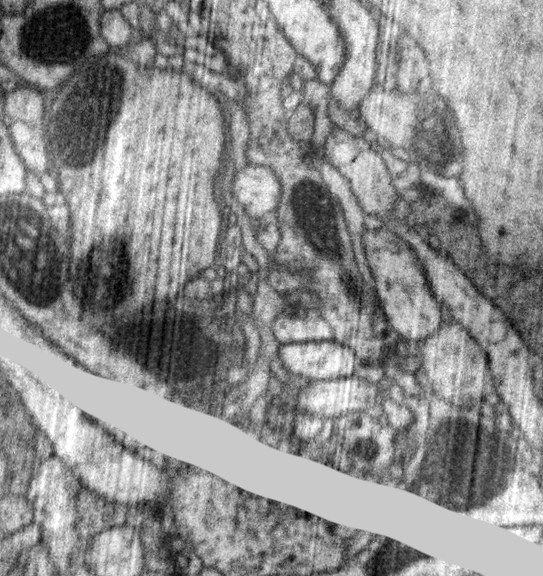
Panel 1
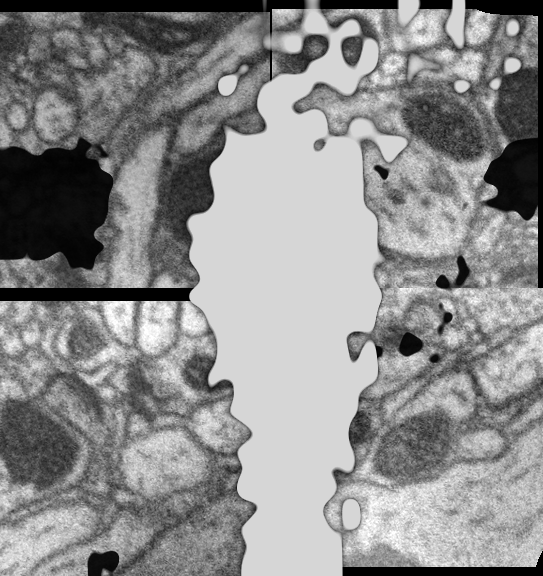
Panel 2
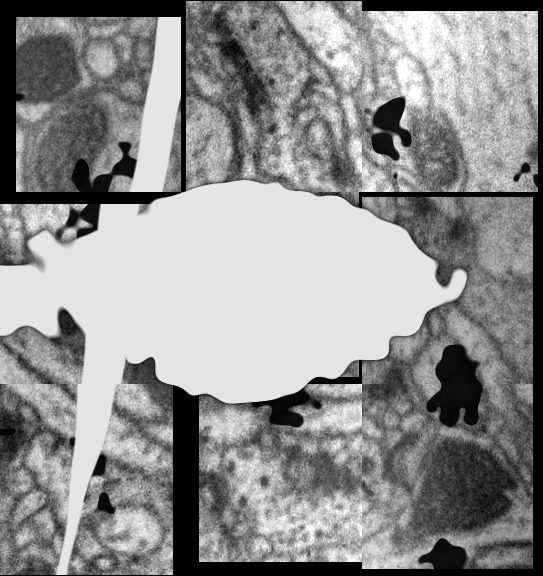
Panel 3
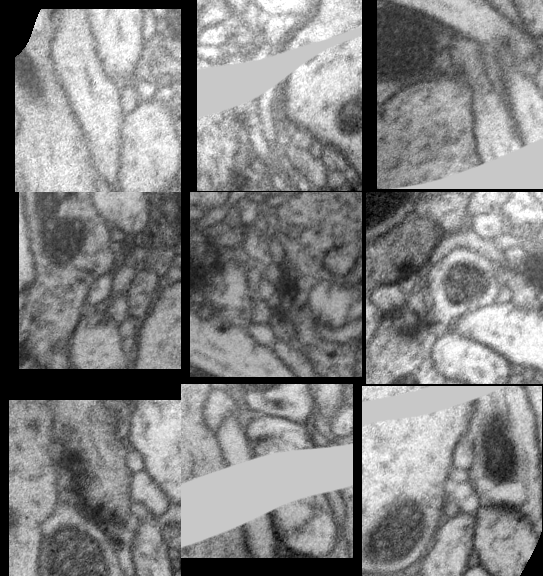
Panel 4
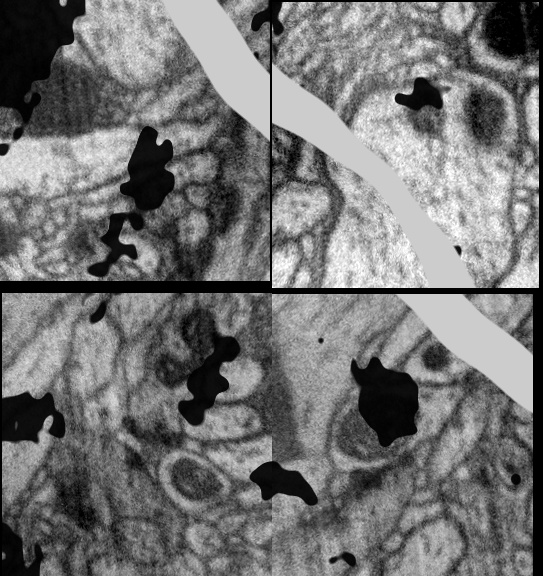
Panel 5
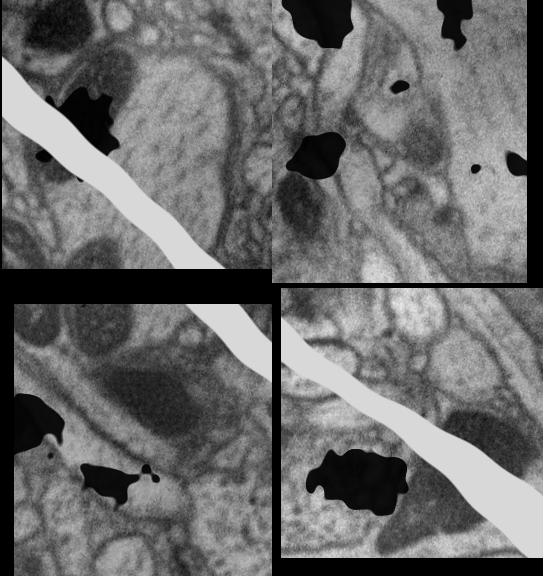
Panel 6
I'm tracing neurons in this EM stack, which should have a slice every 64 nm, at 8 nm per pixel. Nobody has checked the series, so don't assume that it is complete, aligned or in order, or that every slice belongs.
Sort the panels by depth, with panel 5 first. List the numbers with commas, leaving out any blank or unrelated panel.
5, 4, 2, 3, 1, 6

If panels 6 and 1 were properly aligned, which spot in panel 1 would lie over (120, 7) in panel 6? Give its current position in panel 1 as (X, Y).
(116, 20)

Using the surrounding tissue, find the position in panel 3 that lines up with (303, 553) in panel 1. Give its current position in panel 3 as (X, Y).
(350, 523)

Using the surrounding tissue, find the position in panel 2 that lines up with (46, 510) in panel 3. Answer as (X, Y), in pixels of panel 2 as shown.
(80, 55)

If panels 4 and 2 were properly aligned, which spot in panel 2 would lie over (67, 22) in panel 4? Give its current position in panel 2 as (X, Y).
(71, 575)

